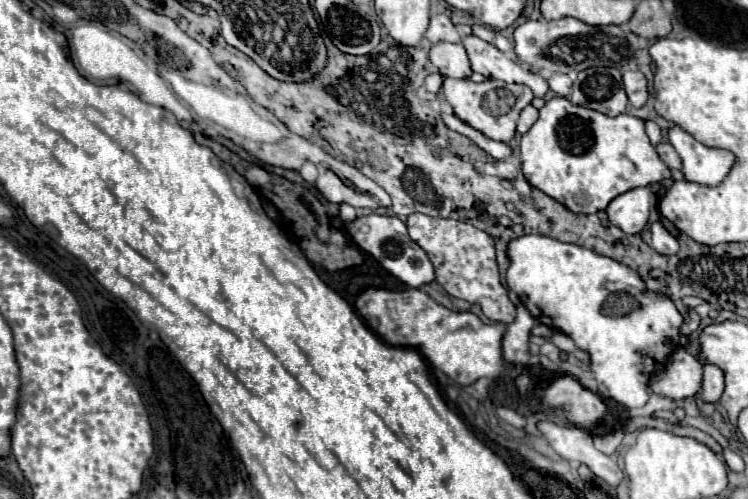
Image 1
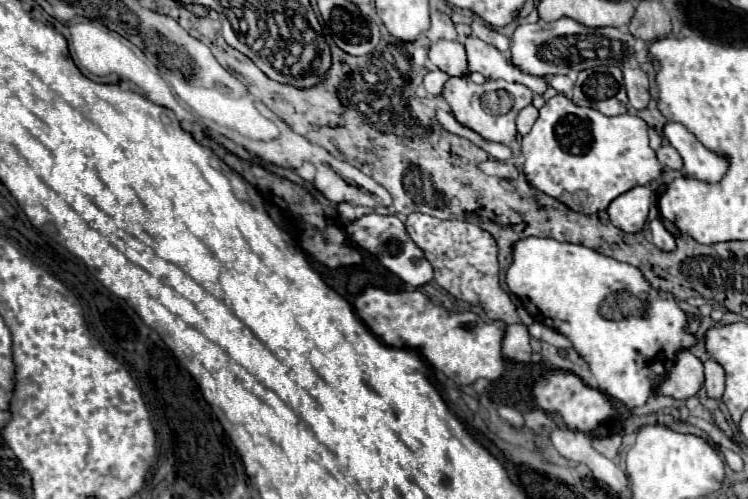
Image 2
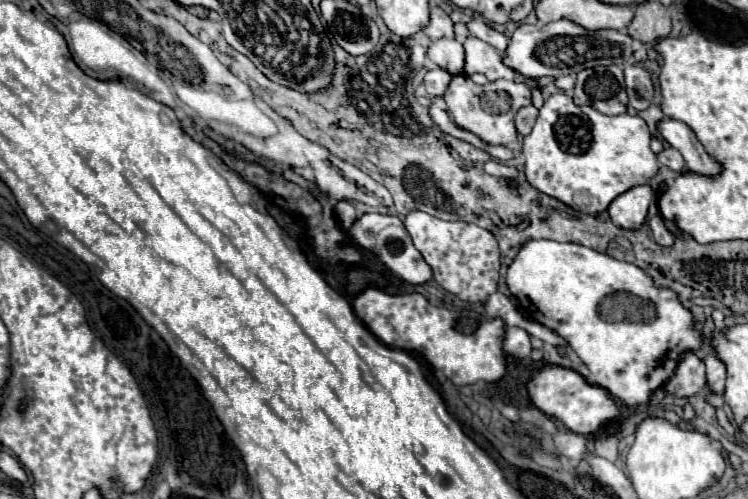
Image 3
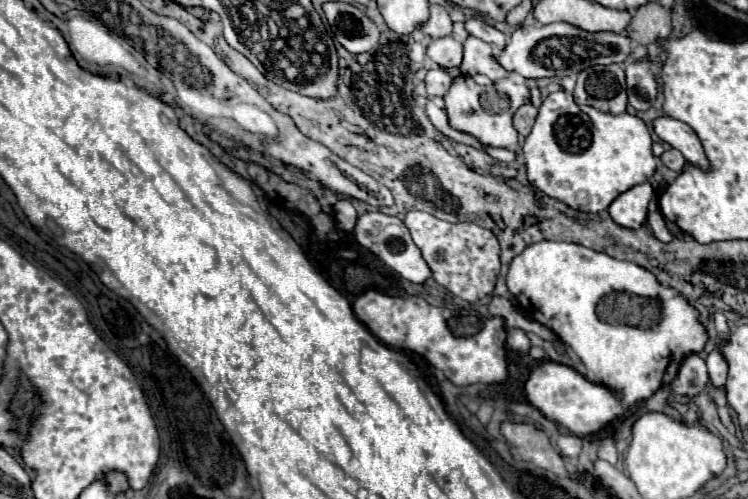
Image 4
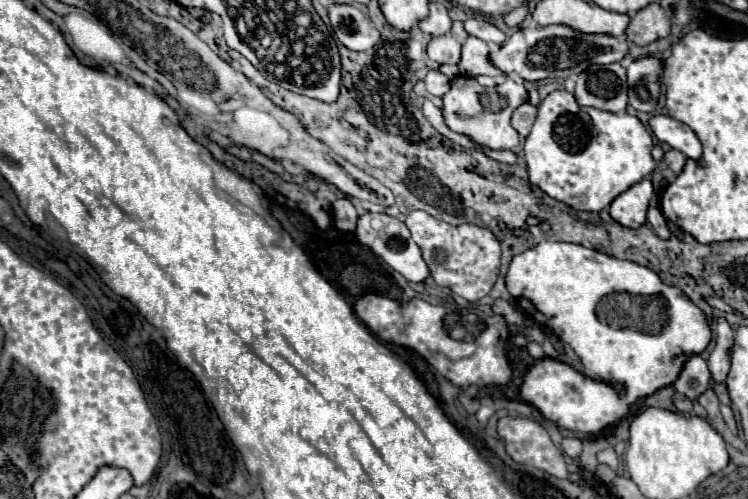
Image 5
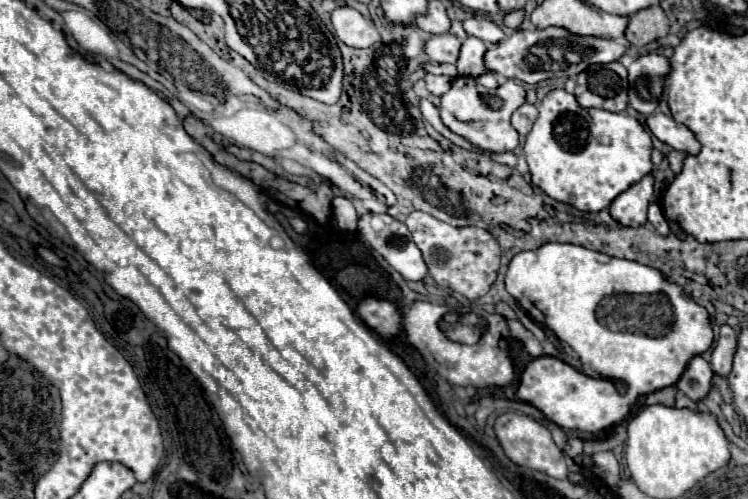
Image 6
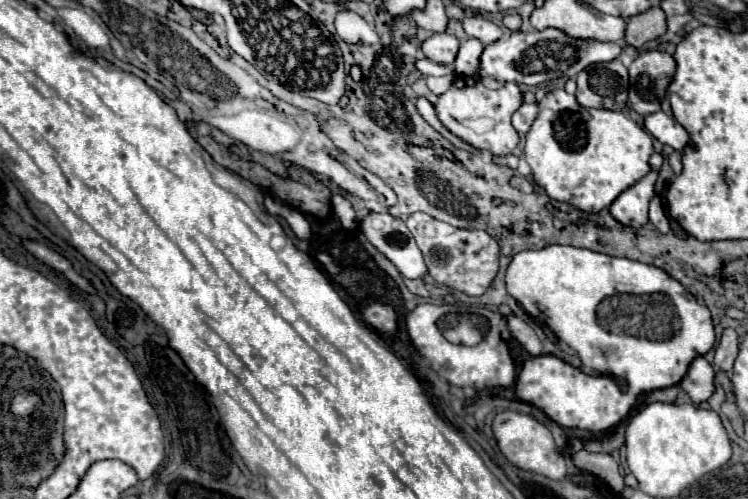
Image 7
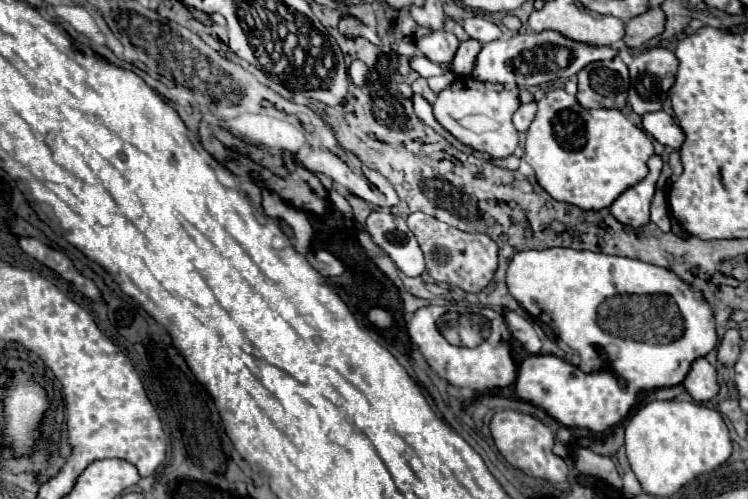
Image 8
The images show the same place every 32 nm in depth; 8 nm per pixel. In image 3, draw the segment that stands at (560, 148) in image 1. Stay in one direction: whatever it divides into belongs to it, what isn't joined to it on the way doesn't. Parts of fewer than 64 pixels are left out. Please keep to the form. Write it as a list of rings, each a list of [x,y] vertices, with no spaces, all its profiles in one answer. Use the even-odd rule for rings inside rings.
[[[556,92],[544,102],[532,132],[524,138],[522,152],[526,158],[526,180],[540,192],[564,202],[578,212],[604,212],[616,196],[638,184],[646,184],[658,172],[658,160],[650,150],[650,140],[650,130],[640,116],[606,116],[592,106],[576,106],[572,96]]]

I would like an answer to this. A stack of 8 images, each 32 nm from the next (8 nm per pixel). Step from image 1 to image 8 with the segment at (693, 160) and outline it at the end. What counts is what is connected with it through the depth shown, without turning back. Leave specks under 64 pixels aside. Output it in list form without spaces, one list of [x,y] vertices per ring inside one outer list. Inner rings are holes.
[[[658,110],[658,112],[650,112],[650,114],[644,114],[642,116],[642,126],[644,130],[654,138],[658,140],[660,144],[664,146],[672,146],[672,148],[680,148],[682,142],[684,142],[684,134],[682,134],[682,128],[676,124],[676,120],[664,112],[664,110]]]

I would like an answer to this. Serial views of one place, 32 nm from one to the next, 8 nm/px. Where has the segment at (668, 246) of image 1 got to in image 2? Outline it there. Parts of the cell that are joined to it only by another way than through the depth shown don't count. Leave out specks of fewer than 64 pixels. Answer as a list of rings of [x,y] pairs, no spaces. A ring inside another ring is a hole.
[[[654,218],[650,222],[650,230],[652,230],[652,242],[662,248],[662,250],[674,250],[676,248],[676,242],[674,242],[674,236],[664,228],[662,220],[660,218]]]

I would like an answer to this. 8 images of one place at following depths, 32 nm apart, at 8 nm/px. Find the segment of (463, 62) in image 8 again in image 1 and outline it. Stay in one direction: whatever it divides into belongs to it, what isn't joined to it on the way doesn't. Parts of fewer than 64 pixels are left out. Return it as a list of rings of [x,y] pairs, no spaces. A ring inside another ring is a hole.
[[[472,34],[466,36],[462,44],[468,52],[472,72],[480,72],[486,78],[526,84],[540,98],[544,98],[544,94],[548,92],[548,82],[540,74],[532,74],[532,72],[524,70],[520,64],[510,60],[506,54],[502,54],[492,44],[488,44],[488,42],[472,36]]]

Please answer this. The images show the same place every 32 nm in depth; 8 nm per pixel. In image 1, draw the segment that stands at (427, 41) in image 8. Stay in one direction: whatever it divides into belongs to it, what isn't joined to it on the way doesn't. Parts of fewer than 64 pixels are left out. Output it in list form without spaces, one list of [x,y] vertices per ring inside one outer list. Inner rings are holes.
[[[438,42],[430,48],[430,62],[448,78],[468,78],[472,74],[462,44]]]

